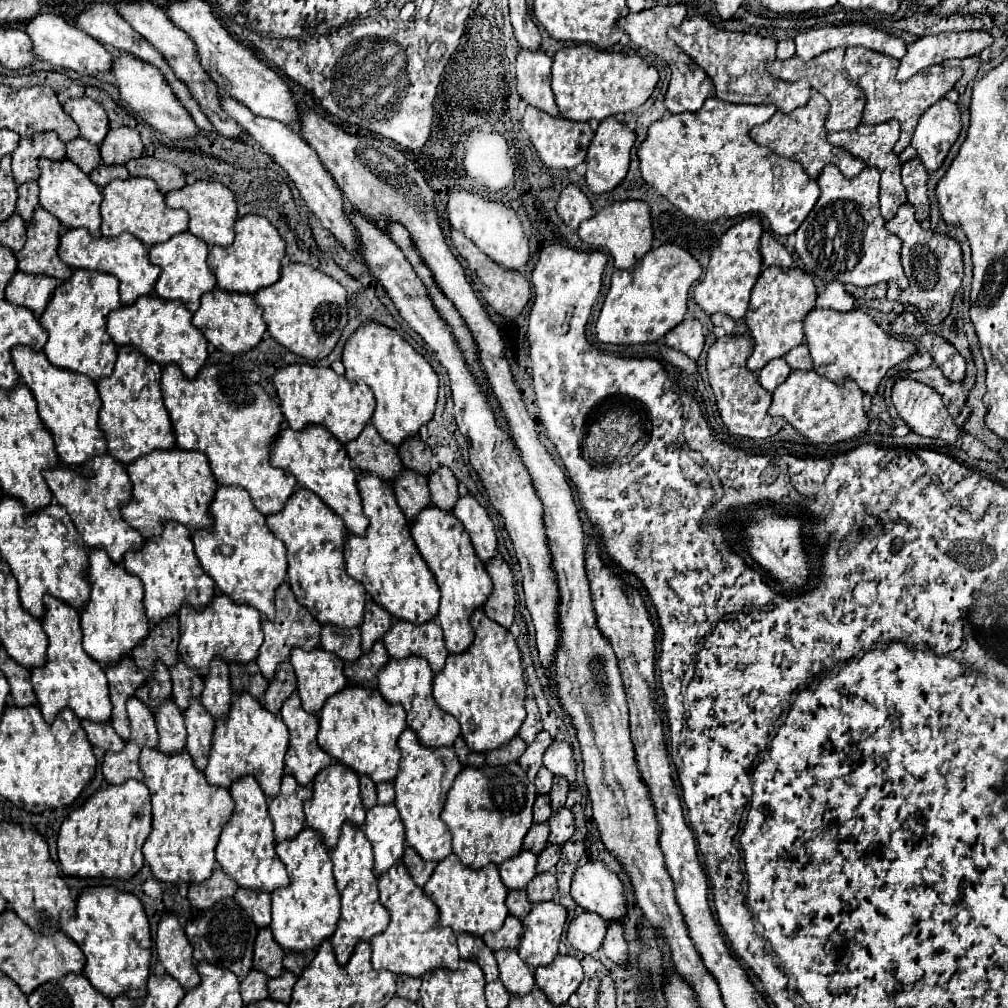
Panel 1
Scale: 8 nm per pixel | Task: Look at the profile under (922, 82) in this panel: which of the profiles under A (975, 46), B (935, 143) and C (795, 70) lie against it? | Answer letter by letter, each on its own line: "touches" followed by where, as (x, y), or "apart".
A: touches (913, 74)
B: touches (919, 118)
C: touches (853, 85)

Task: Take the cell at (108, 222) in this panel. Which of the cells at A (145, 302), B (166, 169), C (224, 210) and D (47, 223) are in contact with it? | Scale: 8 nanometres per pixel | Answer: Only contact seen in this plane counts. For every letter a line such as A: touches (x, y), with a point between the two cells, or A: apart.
A: apart
B: touches (151, 179)
C: touches (178, 208)
D: apart

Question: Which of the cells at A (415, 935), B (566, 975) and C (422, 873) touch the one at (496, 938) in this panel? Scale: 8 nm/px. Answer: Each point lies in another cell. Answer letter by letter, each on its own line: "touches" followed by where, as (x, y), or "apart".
A: apart
B: apart
C: apart

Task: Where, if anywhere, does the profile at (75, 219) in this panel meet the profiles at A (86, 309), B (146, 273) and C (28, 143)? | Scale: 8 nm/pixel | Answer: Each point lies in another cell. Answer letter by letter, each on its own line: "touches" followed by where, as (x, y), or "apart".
A: apart
B: touches (85, 229)
C: touches (49, 159)

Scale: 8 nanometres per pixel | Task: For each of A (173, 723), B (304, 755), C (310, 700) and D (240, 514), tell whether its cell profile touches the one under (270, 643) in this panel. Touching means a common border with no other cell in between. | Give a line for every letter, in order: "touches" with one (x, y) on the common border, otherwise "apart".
A: apart
B: apart
C: touches (300, 647)
D: touches (274, 603)

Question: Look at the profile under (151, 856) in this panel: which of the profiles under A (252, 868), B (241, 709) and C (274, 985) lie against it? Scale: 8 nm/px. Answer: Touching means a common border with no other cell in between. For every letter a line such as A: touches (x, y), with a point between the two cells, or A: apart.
A: touches (223, 825)
B: touches (212, 783)
C: apart

